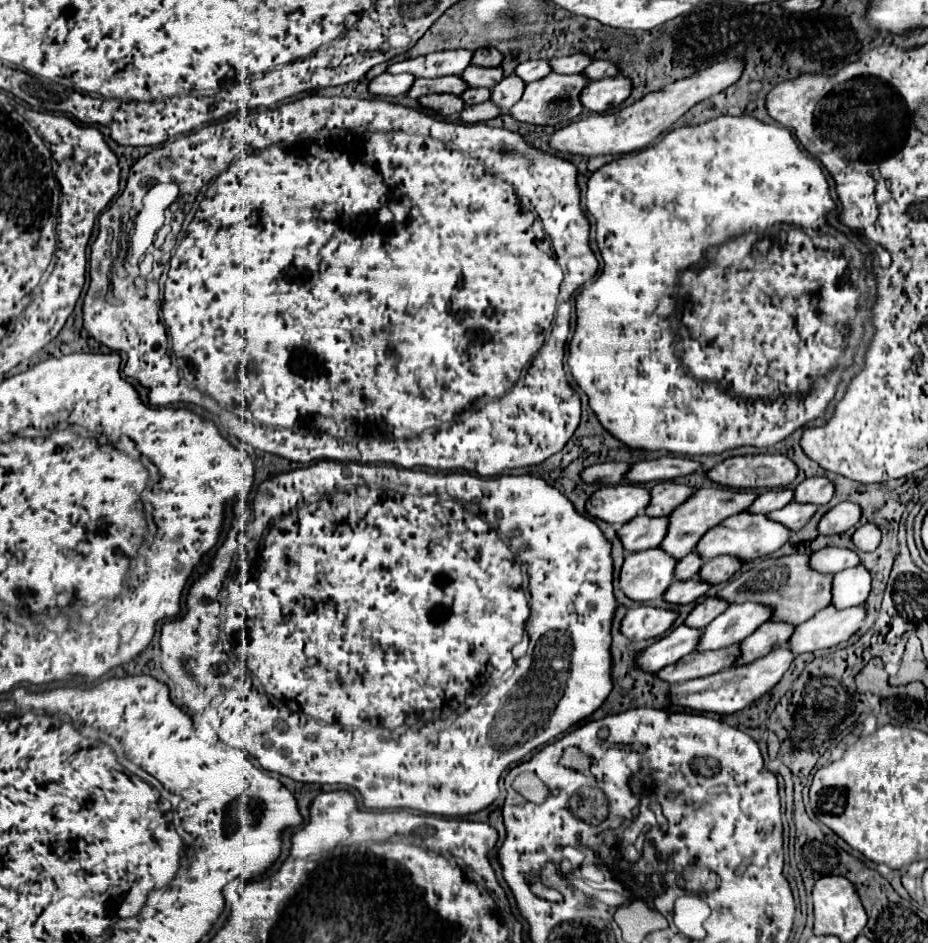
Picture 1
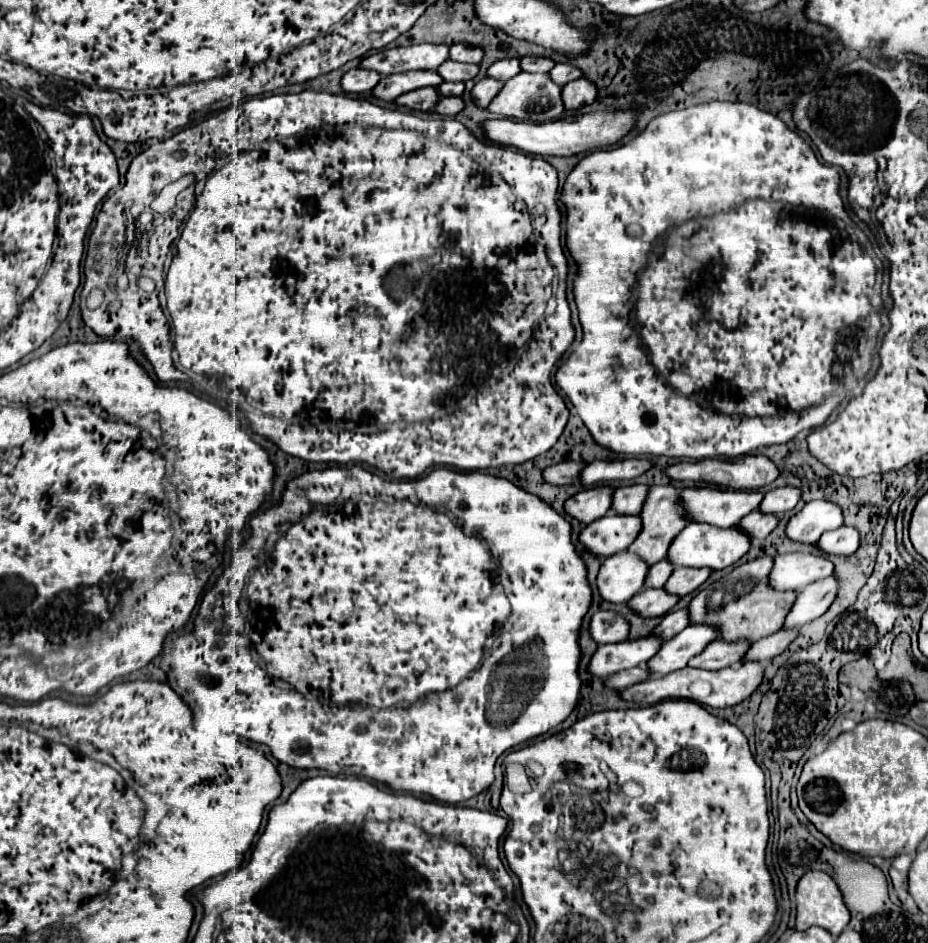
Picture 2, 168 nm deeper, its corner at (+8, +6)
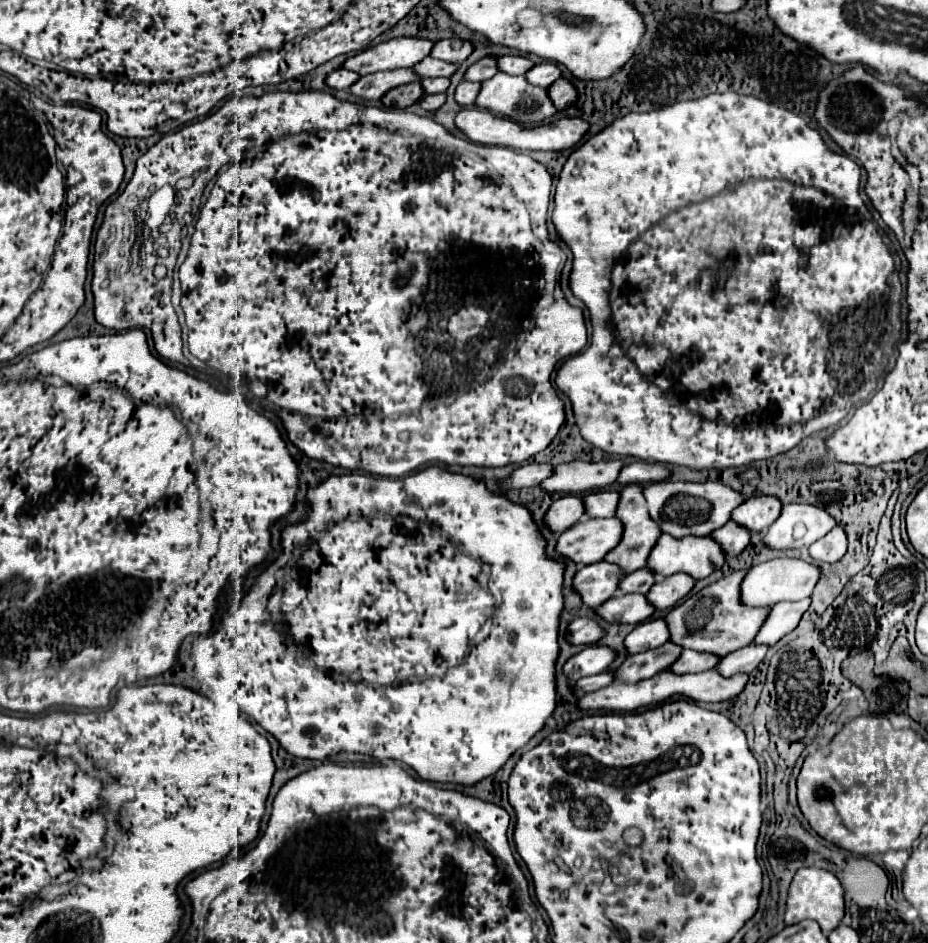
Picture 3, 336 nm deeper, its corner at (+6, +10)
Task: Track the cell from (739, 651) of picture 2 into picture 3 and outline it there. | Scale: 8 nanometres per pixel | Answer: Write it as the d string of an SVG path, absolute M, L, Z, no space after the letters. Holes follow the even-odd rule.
M683 650L681 656L677 658L677 662L673 662L673 666L667 668L667 672L679 674L679 676L681 674L693 674L693 672L705 672L705 670L711 670L717 662L719 662L719 658L713 654Z

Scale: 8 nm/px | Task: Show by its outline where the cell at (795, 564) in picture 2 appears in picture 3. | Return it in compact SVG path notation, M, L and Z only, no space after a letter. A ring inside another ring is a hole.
M775 558L769 562L763 562L759 566L753 566L743 582L741 582L741 600L745 602L745 606L761 606L761 608L771 608L777 602L789 600L789 602L797 602L807 598L817 580L819 580L819 568L815 564L809 564L805 560L797 560L797 558Z

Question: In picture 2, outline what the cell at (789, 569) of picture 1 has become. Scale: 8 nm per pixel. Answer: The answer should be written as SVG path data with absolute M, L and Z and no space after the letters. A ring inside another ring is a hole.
M761 556L753 562L739 564L737 568L733 568L733 572L725 574L721 580L703 588L689 604L691 624L717 626L721 630L721 638L729 642L739 638L755 642L763 636L781 630L783 618L787 618L787 610L791 610L799 592L771 590L769 586L771 566L773 566L773 556Z

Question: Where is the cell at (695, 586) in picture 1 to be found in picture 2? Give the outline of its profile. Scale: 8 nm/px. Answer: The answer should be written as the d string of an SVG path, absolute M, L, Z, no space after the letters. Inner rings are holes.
M643 588L629 600L629 606L637 610L641 616L665 616L675 604L679 596L667 594L665 588Z

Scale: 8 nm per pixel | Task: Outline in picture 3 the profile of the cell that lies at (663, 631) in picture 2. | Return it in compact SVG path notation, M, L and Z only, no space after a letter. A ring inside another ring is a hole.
M661 618L643 622L639 626L635 626L635 630L631 634L625 636L623 646L627 650L627 654L637 654L637 652L645 652L645 650L653 650L663 646L669 640L669 628Z

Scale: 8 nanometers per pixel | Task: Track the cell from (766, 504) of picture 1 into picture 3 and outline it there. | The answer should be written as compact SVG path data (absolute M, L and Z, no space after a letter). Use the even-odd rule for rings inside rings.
M651 482L643 486L643 494L649 516L657 522L657 526L661 526L661 532L671 534L673 538L683 538L689 534L709 536L713 530L721 528L729 520L731 512L745 500L743 494L719 482Z

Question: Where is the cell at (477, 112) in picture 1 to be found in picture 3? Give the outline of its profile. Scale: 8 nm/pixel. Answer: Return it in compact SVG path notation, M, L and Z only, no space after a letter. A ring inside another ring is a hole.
M423 94L423 98L421 98L417 104L419 104L423 110L433 112L433 110L441 108L443 102L445 102L445 94Z

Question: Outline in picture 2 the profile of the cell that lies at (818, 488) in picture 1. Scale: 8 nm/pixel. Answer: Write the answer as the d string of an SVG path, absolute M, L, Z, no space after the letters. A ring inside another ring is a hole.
M781 486L781 488L771 488L763 502L759 504L759 510L765 514L783 514L789 512L797 506L797 502L801 500L803 490L797 486Z

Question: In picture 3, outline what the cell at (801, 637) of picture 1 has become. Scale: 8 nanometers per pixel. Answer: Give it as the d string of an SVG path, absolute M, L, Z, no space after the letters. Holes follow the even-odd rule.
M745 646L741 650L735 650L733 654L721 658L721 662L715 666L717 672L721 672L723 676L733 676L733 674L749 674L751 670L757 668L757 664L763 660L767 652L767 646Z

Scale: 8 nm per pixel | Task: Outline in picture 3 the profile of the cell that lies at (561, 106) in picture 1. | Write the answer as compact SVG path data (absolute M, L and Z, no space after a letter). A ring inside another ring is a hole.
M499 72L493 78L481 82L481 90L475 98L475 106L483 108L483 110L489 110L497 116L509 118L513 122L525 124L525 126L533 126L537 122L543 122L543 120L551 118L557 112L553 108L553 102L549 100L545 88L531 86L529 82L525 82L523 76L509 76L509 74L503 74L503 72Z

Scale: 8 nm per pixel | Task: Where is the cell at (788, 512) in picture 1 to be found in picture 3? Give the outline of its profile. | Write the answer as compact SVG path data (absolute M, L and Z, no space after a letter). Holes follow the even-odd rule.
M729 520L725 526L721 526L719 530L713 530L711 536L713 536L713 540L715 540L721 548L725 548L725 558L733 558L733 556L737 556L739 552L743 552L743 548L749 544L749 538L751 538L749 530L737 526L737 524L731 522L731 520Z

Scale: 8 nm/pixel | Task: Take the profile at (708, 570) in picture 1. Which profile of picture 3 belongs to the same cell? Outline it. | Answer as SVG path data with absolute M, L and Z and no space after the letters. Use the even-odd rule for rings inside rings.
M673 574L669 578L663 578L651 586L651 590L645 594L649 598L649 604L653 604L655 610L669 610L673 608L687 592L693 588L695 580L687 574Z

